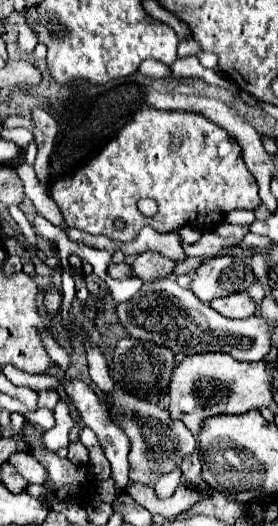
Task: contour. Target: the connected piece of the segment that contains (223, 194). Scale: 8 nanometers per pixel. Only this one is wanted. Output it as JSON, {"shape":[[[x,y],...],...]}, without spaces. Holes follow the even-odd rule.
{"shape":[[[145,108],[133,114],[133,118],[117,132],[107,146],[91,158],[75,176],[57,180],[51,186],[51,196],[69,228],[83,230],[87,234],[103,234],[113,242],[133,240],[143,226],[165,234],[175,232],[181,226],[193,226],[199,232],[213,232],[231,210],[255,210],[261,204],[259,186],[255,176],[247,170],[237,140],[209,118],[195,112],[165,112]],[[141,198],[153,198],[157,202],[157,214],[147,218],[137,210]],[[115,218],[125,220],[123,230],[115,230]]]}

